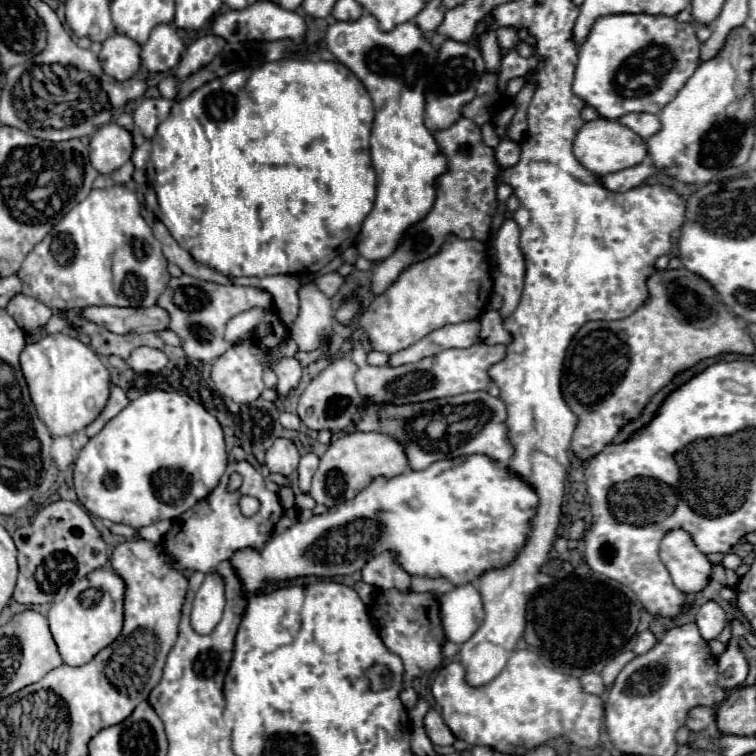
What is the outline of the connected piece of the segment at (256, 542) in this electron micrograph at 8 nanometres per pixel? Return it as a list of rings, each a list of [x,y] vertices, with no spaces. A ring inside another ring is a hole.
[[[247,461],[241,463],[229,463],[225,475],[221,477],[219,485],[211,495],[195,503],[187,513],[183,513],[179,519],[173,519],[171,531],[163,539],[165,553],[175,561],[175,567],[183,571],[209,571],[211,567],[217,567],[221,561],[231,559],[233,553],[241,549],[255,549],[261,551],[265,543],[273,535],[273,527],[283,515],[280,499],[277,493],[267,491],[265,479],[259,468],[251,467]],[[233,473],[239,473],[243,477],[243,485],[235,491],[227,491],[227,483]],[[241,495],[253,495],[261,501],[261,509],[253,517],[245,517],[239,511],[239,497]]]

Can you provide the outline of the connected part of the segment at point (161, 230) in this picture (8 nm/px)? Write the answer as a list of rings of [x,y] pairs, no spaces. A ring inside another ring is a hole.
[[[155,219],[155,237],[161,241],[163,245],[163,255],[167,257],[169,263],[175,263],[185,275],[191,275],[191,277],[197,277],[197,279],[203,279],[203,281],[213,281],[213,283],[221,283],[221,285],[229,285],[231,279],[213,271],[211,267],[195,261],[185,249],[181,249],[169,235],[169,231],[165,229],[165,225],[161,225],[159,219]]]

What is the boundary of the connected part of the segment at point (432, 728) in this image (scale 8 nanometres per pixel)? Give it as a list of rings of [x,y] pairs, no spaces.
[[[429,709],[425,715],[425,731],[433,745],[453,745],[455,735],[449,731],[449,727],[443,723],[439,709]]]

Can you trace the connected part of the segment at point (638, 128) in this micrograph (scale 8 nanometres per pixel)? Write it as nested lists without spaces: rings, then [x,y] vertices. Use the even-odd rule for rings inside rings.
[[[627,113],[627,115],[619,117],[619,121],[627,127],[631,127],[635,133],[643,135],[643,139],[649,139],[661,127],[659,117],[653,113]]]

